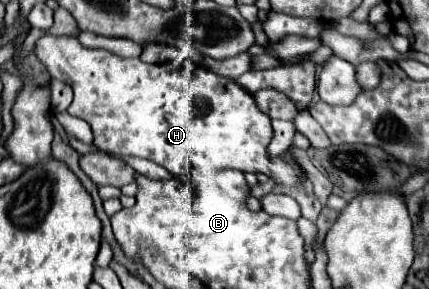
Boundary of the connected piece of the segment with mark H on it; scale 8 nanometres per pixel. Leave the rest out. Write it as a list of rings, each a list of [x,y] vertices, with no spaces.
[[[45,34],[35,42],[35,54],[47,68],[51,78],[69,84],[75,92],[69,114],[85,120],[95,136],[95,146],[113,154],[131,154],[147,158],[169,170],[173,176],[183,172],[201,170],[215,172],[221,168],[233,168],[241,172],[263,172],[281,184],[297,186],[303,180],[303,172],[293,166],[287,154],[271,160],[267,156],[267,144],[271,142],[271,118],[257,110],[255,100],[249,92],[237,86],[205,66],[189,62],[187,66],[167,64],[143,64],[139,58],[123,60],[107,50],[91,50],[79,44],[77,36],[53,36]]]

